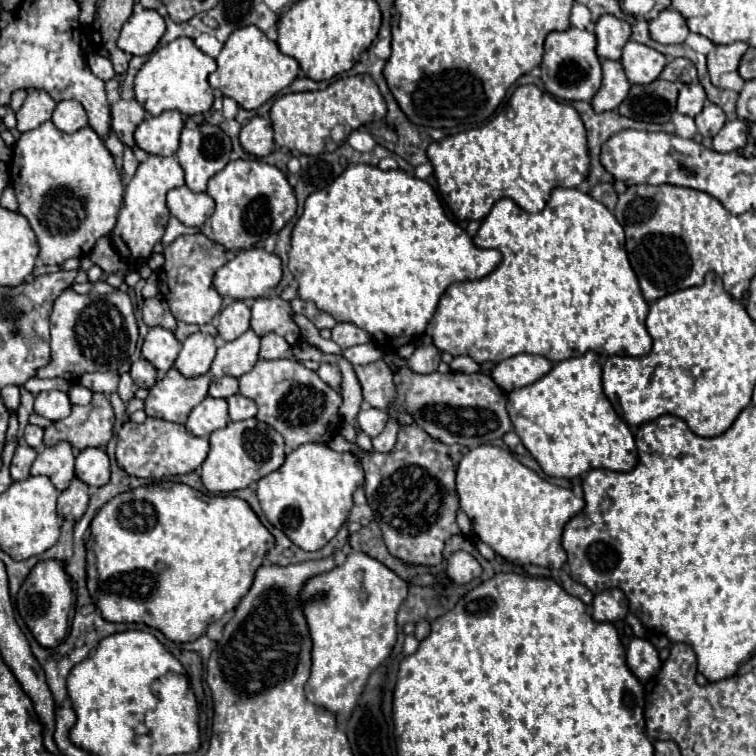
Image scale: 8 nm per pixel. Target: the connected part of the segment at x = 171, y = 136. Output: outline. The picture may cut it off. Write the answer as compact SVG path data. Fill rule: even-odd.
M166 110L160 116L148 116L134 132L136 144L156 156L174 156L180 144L180 132L184 128L182 114L178 110Z

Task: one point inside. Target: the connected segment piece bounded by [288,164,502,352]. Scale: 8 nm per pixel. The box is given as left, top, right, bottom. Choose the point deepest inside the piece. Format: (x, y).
(376, 249)

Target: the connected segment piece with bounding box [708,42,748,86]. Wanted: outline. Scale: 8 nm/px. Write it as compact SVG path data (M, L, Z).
M734 42L728 46L716 46L708 54L708 72L714 86L718 86L718 80L724 72L734 72L740 66L740 60L746 50L748 50L746 42Z

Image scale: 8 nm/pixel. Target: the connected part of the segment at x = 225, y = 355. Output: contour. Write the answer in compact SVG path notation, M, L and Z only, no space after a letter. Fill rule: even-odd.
M254 330L244 332L240 338L226 342L218 348L218 354L212 362L212 376L234 376L240 378L242 374L250 372L254 364L258 362L260 352L260 336L256 336Z

